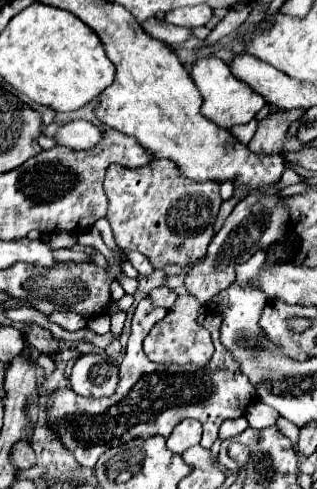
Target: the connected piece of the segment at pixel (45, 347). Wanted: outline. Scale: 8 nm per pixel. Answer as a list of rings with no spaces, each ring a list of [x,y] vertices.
[[[32,325],[30,333],[26,333],[26,337],[28,337],[28,343],[34,345],[42,355],[52,357],[52,355],[56,355],[60,351],[58,349],[58,341],[52,337],[52,333],[42,329],[42,327],[38,327],[38,325]]]

